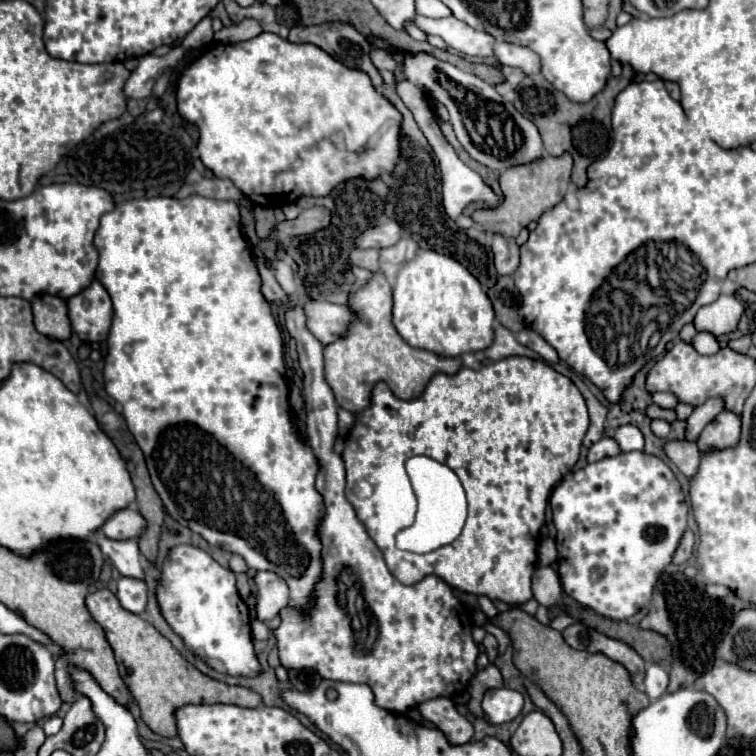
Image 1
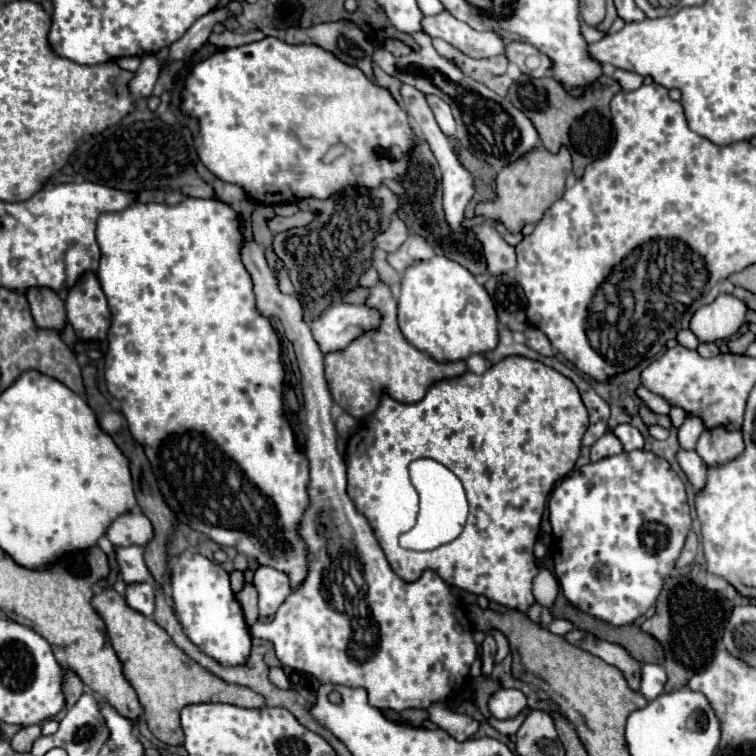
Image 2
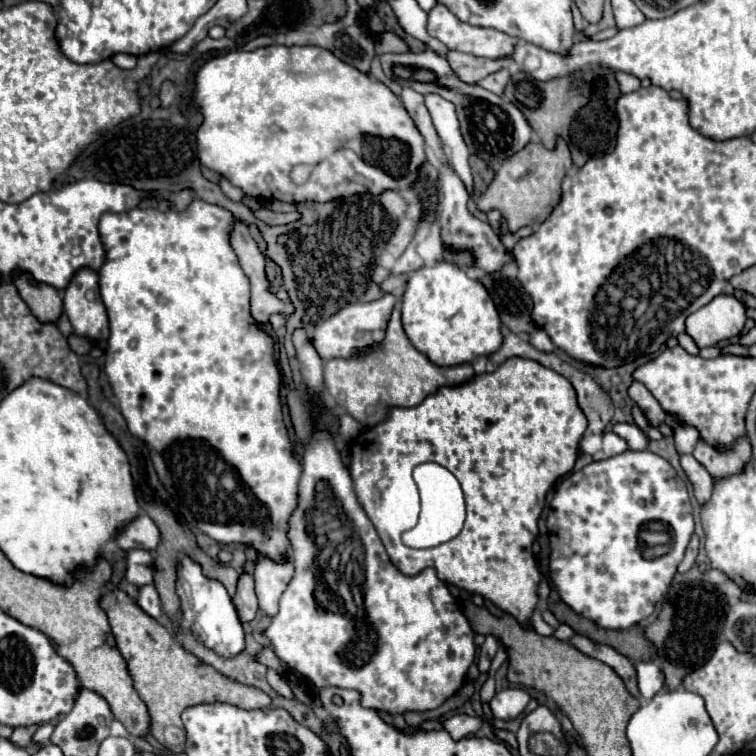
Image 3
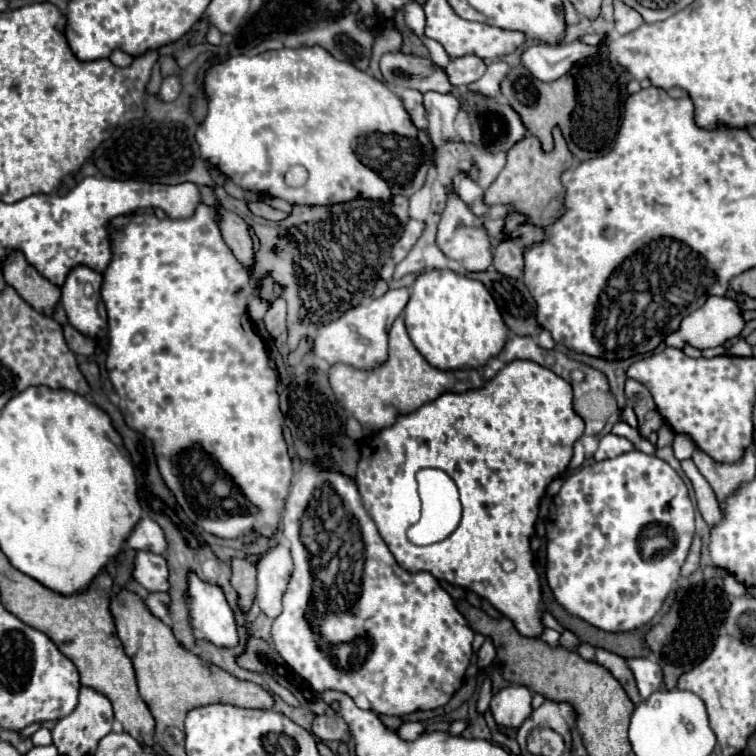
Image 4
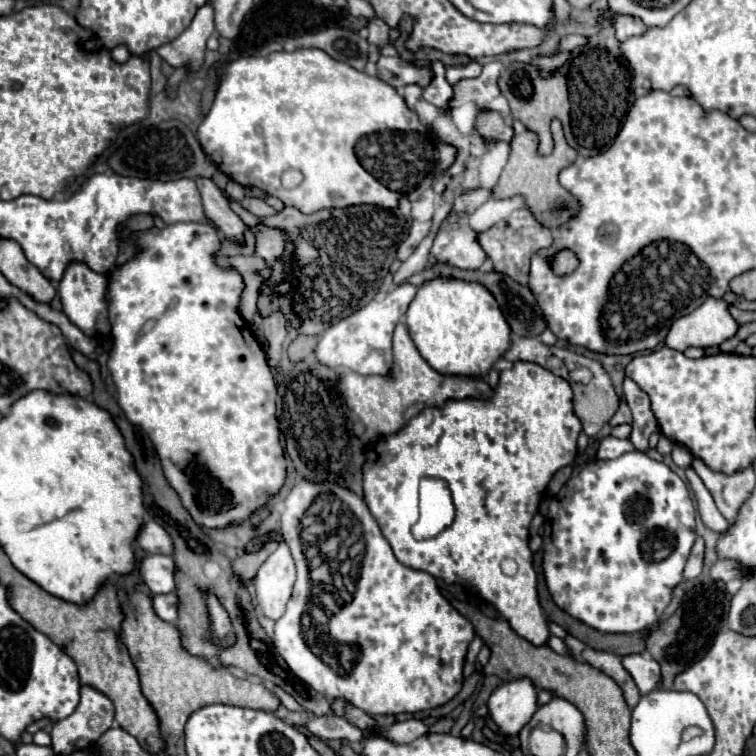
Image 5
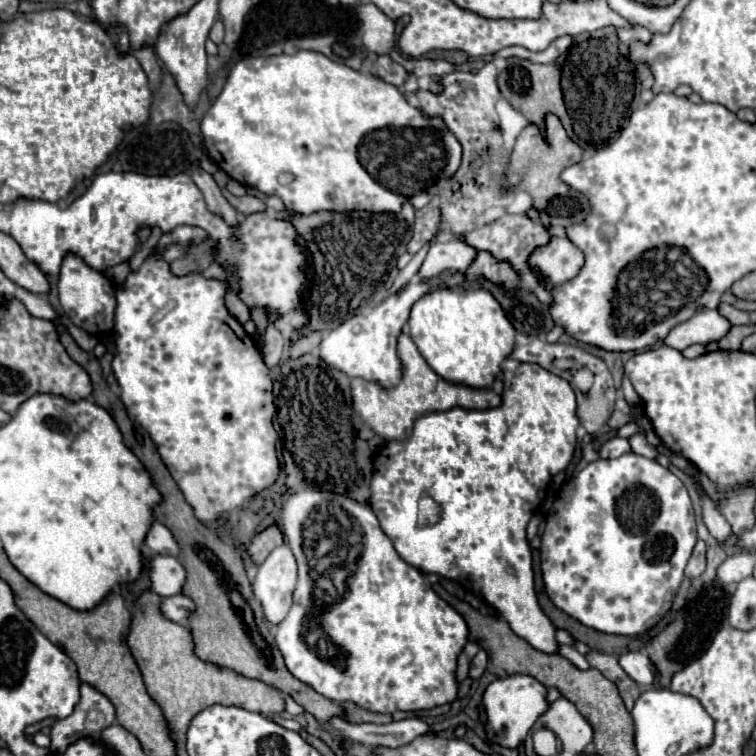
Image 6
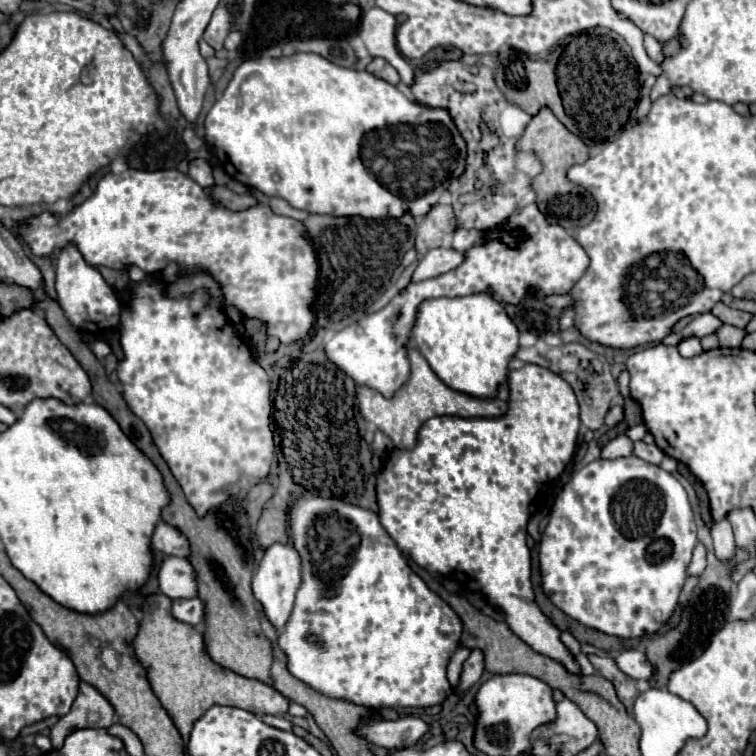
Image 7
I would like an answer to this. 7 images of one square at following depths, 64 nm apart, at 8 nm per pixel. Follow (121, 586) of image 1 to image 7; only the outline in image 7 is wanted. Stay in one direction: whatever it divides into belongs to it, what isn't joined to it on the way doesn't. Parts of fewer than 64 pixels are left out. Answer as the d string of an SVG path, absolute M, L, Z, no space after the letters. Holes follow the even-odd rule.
M184 598L172 600L172 616L180 622L198 626L204 622L204 606L198 598Z

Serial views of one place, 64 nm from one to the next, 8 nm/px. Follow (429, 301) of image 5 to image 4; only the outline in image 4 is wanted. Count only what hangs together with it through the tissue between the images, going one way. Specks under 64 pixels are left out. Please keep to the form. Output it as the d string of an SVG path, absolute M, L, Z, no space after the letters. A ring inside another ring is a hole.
M446 268L416 276L404 322L416 350L440 370L486 366L506 344L506 324L484 284Z

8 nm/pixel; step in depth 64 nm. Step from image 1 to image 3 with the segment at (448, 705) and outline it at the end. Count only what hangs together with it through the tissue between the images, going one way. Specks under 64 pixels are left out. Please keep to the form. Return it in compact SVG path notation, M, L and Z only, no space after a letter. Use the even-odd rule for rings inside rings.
M456 714L456 716L450 716L450 718L442 718L442 726L448 730L448 734L454 740L462 740L462 738L478 732L478 728L482 726L482 718Z

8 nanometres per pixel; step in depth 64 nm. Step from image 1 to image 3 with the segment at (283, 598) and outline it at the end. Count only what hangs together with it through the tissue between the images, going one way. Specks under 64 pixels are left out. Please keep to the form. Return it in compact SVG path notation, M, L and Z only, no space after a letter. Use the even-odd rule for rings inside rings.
M258 558L254 570L254 582L256 582L256 596L262 614L276 616L278 600L286 590L288 582L292 580L292 572L294 572L292 562L278 564L270 558Z

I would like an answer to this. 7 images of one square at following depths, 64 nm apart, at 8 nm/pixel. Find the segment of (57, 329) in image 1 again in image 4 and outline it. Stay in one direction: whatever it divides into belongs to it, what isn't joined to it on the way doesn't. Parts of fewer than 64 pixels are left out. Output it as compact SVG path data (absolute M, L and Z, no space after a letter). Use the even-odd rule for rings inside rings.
M14 252L4 264L2 274L6 284L16 288L16 292L40 314L52 316L60 300L60 288L42 278L20 252Z

